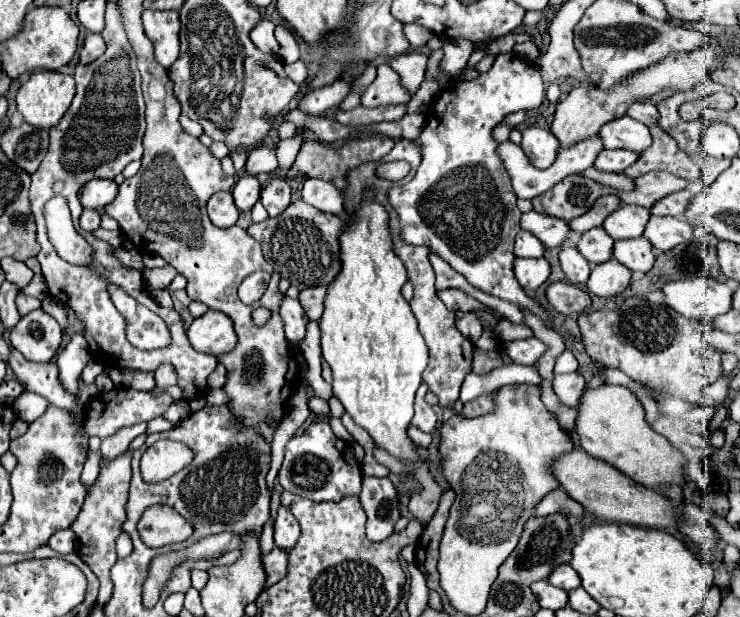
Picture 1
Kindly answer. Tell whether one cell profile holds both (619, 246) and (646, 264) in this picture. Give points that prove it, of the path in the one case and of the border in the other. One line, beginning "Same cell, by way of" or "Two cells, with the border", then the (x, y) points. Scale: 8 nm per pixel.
Same cell, by way of (633, 265)

